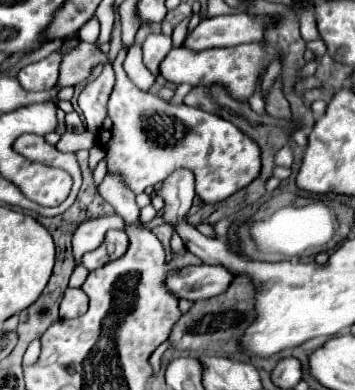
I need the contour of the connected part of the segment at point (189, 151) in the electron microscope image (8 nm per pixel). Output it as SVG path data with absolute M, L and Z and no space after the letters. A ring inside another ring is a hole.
M129 48L121 49L112 62L116 84L108 100L110 126L100 130L106 148L106 168L140 194L166 180L174 170L188 168L196 180L196 194L204 204L216 204L248 186L260 174L260 148L232 122L186 104L172 104L152 92L142 92L126 76L122 62Z

